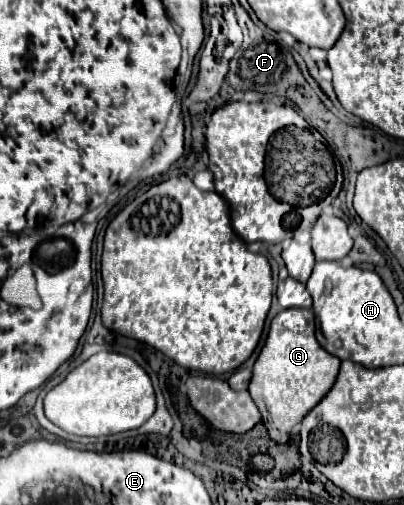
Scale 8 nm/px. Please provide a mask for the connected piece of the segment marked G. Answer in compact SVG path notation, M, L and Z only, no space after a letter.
M285 309L273 317L269 335L253 367L249 393L275 443L287 443L291 429L327 395L337 379L339 363L337 357L329 355L317 343L311 309Z

